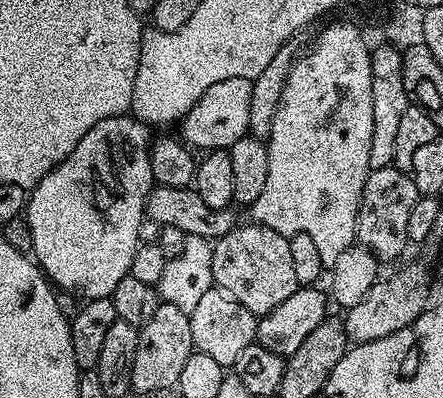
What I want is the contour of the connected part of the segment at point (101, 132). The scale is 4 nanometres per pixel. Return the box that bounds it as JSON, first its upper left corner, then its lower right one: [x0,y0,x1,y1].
[26,114,154,300]

